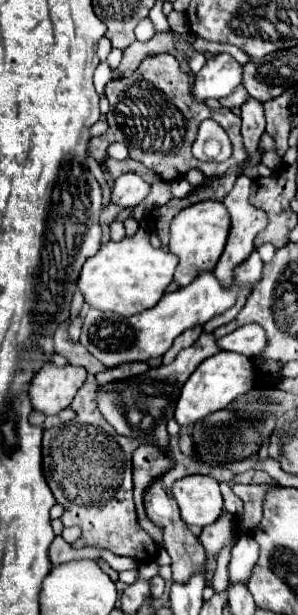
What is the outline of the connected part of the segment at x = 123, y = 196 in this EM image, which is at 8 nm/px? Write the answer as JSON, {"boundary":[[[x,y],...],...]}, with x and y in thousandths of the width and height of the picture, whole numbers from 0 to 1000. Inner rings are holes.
{"boundary":[[[413,281],[386,294],[372,330],[399,337],[453,337],[500,317],[500,311],[507,311],[507,301],[473,285]]]}

